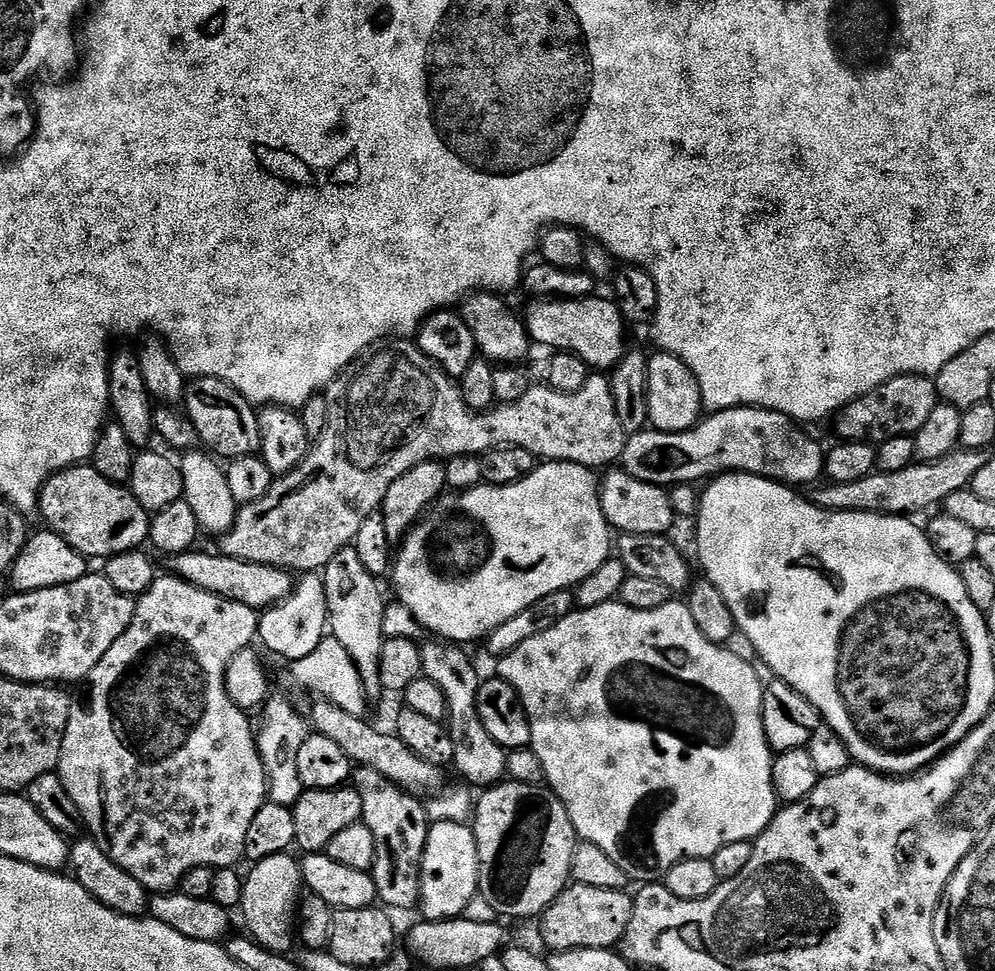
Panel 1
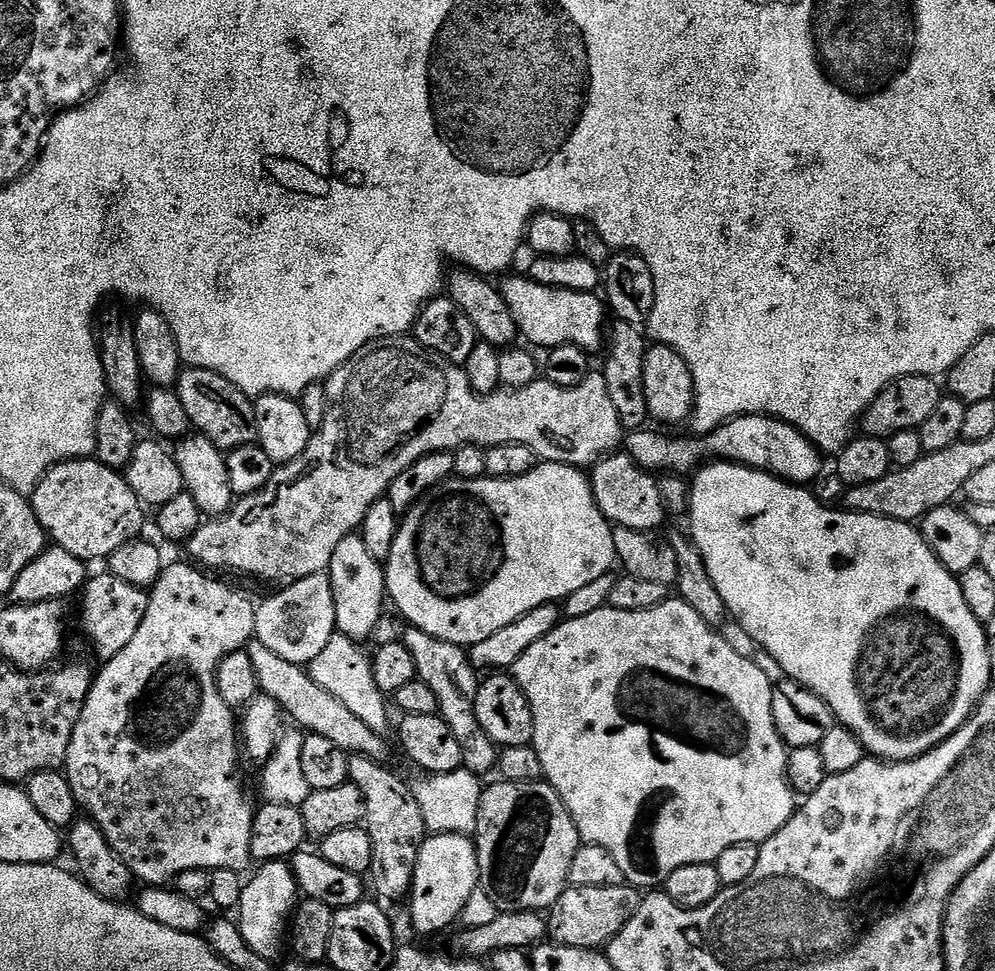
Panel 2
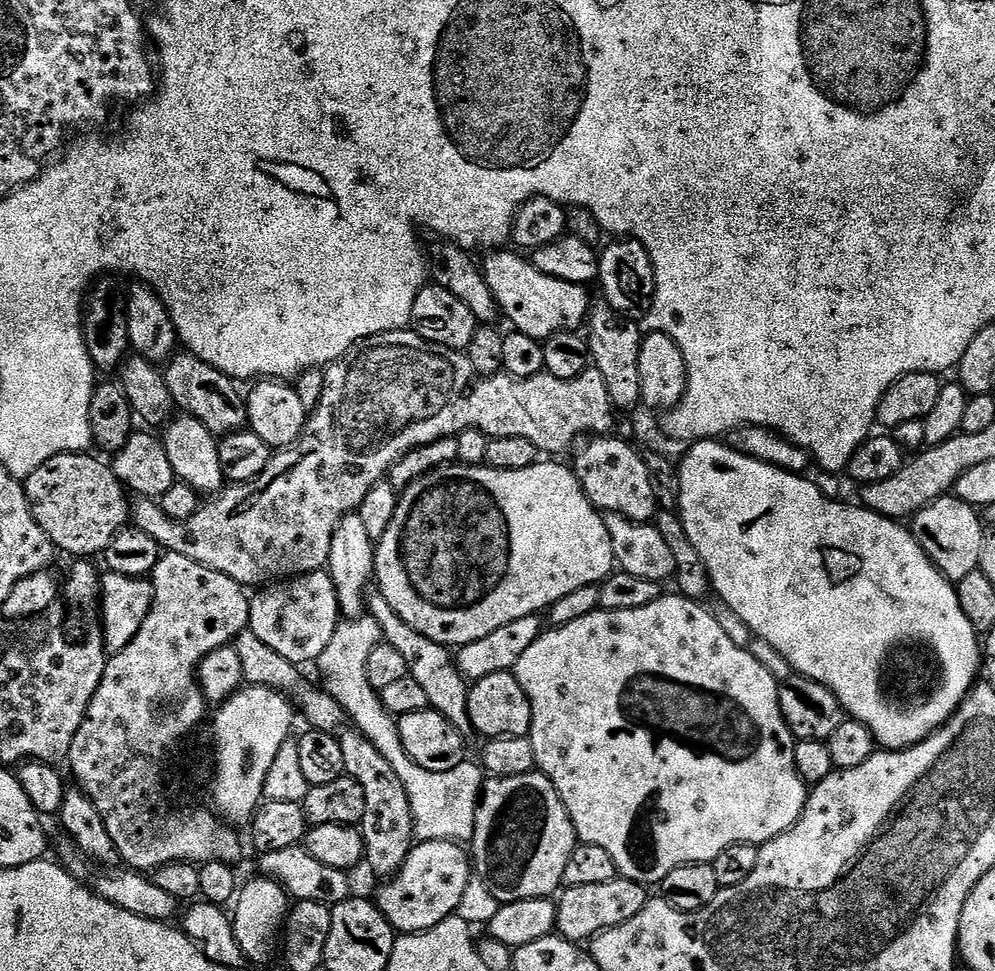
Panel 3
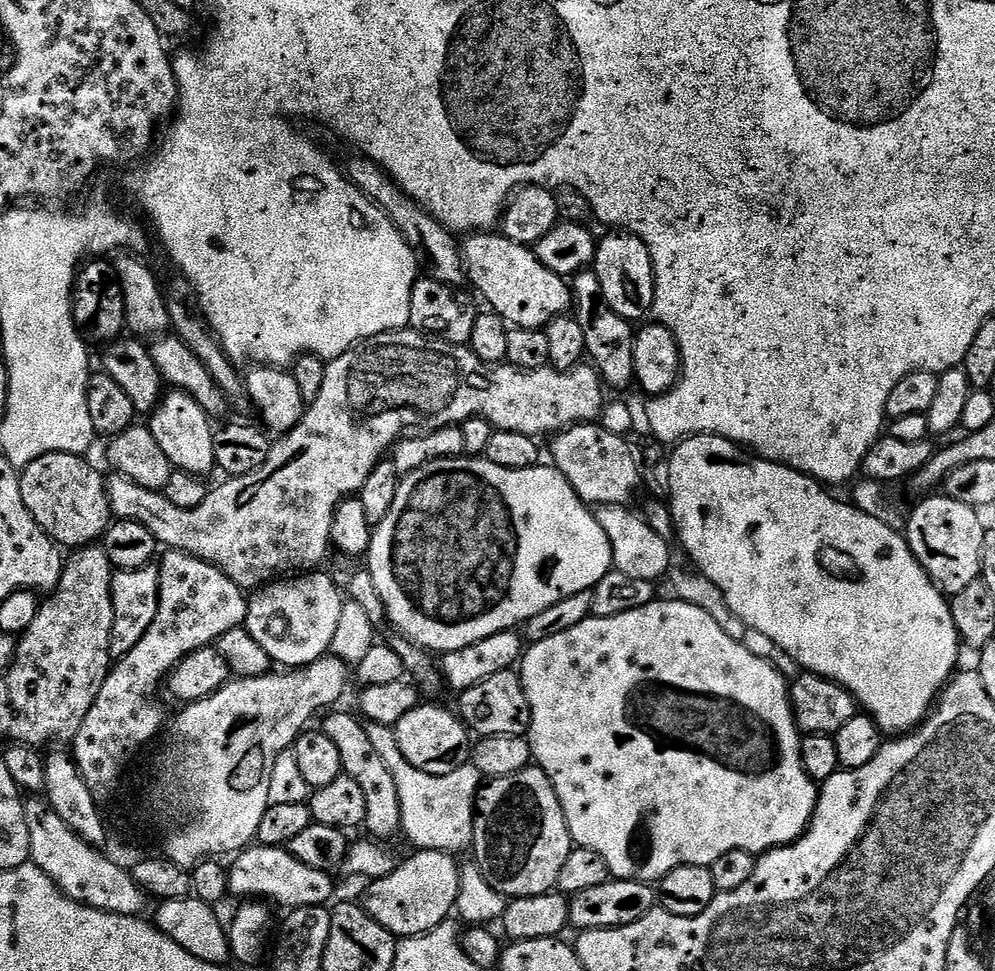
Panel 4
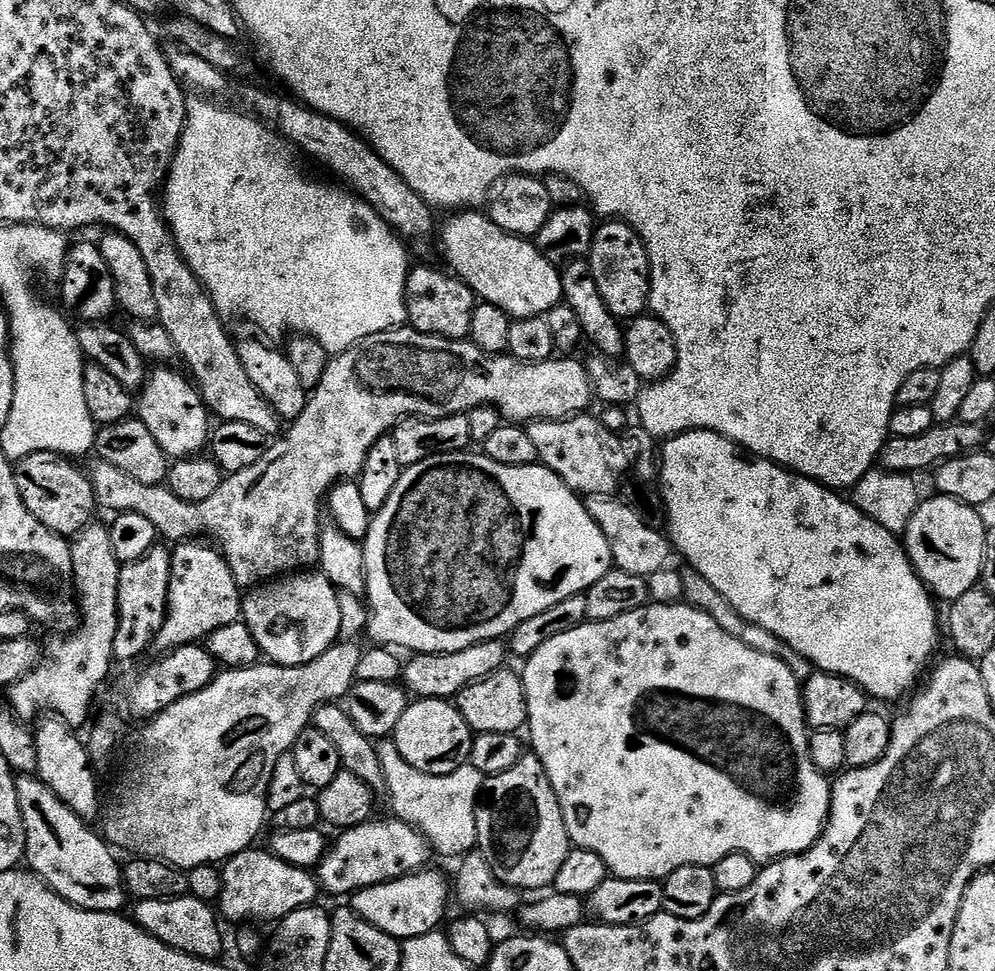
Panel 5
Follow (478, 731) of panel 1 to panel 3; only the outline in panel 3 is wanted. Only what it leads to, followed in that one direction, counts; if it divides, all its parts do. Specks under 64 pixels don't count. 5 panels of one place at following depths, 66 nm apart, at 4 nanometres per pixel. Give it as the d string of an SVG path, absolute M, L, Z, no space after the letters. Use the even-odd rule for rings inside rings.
M379 590L369 591L366 597L366 612L378 622L384 635L383 643L394 646L394 650L398 650L398 654L402 654L402 658L406 658L408 674L414 678L414 682L418 682L418 686L422 686L429 708L433 712L442 714L442 718L446 718L460 732L471 733L472 723L468 713L470 684L460 673L453 649L449 645L439 644L426 638L426 634L418 634L418 630L414 630L414 626L410 626L410 622L402 622L402 618L394 610L394 606L390 606L390 602L386 602L386 598Z

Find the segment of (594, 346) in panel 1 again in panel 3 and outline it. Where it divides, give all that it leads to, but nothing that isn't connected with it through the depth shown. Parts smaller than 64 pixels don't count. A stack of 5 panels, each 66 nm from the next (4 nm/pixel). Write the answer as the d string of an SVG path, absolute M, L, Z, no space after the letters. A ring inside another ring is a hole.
M508 250L489 251L482 267L490 294L494 294L503 319L508 319L515 331L543 342L559 332L574 332L585 327L590 307L589 289L585 285L550 278L550 274L542 274L534 267L531 259L524 257L523 260L519 251L504 251Z

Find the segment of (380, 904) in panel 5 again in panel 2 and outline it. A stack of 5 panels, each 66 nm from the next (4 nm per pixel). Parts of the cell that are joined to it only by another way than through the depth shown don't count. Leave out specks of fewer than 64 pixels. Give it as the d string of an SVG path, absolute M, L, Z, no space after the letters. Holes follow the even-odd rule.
M437 832L429 835L420 847L418 862L412 879L412 924L428 936L440 932L459 921L470 894L480 888L480 867L476 842L471 835L458 832Z

